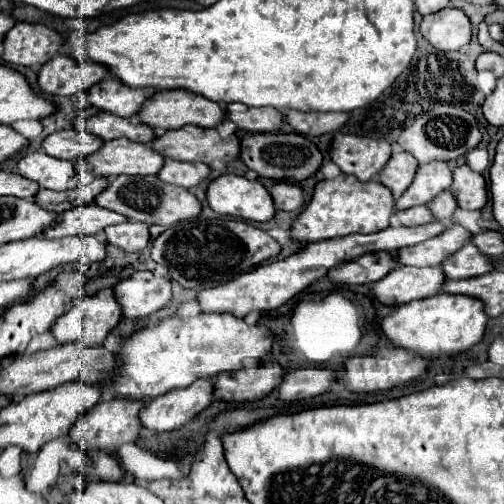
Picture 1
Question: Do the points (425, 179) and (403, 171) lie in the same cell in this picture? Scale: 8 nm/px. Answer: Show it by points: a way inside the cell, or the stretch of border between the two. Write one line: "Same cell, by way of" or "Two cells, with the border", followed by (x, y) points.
Two cells, with the border (395, 202), (412, 184), (419, 165)

